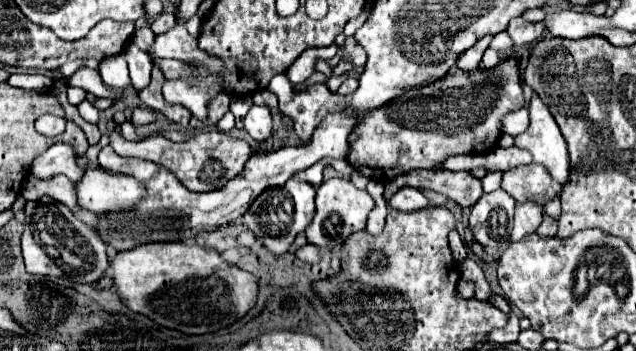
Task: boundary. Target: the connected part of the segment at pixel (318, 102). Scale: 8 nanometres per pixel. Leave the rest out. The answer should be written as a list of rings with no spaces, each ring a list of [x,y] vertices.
[[[284,73],[274,75],[266,89],[276,93],[280,111],[294,121],[294,131],[304,143],[310,141],[312,131],[326,117],[326,113],[346,107],[344,97],[330,93],[324,83],[310,85],[304,91],[292,91]]]

